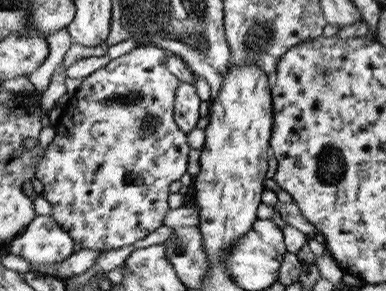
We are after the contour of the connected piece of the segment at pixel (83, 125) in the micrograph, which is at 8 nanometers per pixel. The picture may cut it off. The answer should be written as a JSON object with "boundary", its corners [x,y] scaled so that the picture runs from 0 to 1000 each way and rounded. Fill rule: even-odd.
{"boundary":[[[358,158],[324,192],[282,210],[267,234],[259,234],[262,241],[225,261],[166,364],[163,388],[145,426],[142,471],[122,502],[117,529],[93,574],[88,605],[111,629],[104,674],[135,701],[130,739],[148,770],[158,770],[181,801],[199,838],[210,838],[215,856],[303,859],[316,845],[355,835],[360,821],[376,821],[389,797],[404,794],[420,777],[422,746],[438,725],[438,708],[433,708],[438,632],[464,619],[484,591],[484,529],[490,529],[484,460],[459,433],[451,409],[451,344],[466,278],[438,241],[438,192],[443,192],[440,179],[402,158]]]}

